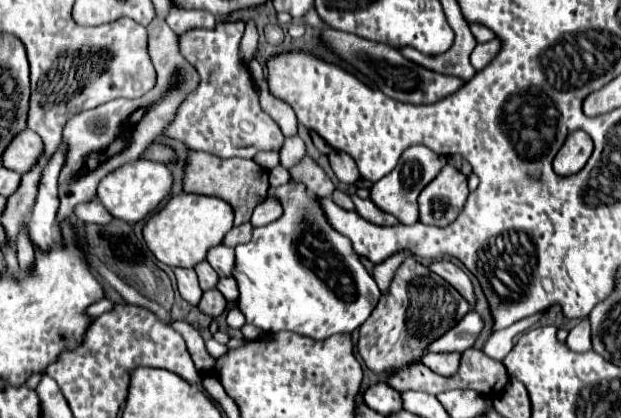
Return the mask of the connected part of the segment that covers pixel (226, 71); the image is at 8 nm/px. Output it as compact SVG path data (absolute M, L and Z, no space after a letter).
M226 21L216 23L214 29L192 29L178 37L180 53L200 73L200 85L180 103L178 113L164 129L166 137L218 157L252 159L258 151L278 151L282 147L284 135L278 123L262 111L252 75L240 63L242 33L244 21Z

